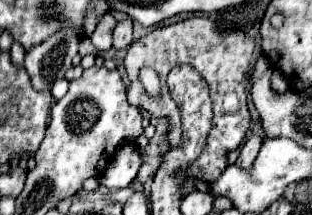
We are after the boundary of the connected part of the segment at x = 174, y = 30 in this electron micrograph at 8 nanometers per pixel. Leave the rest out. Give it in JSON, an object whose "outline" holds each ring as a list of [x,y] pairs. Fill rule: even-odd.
{"outline":[[[191,17],[185,21],[179,21],[169,27],[157,27],[145,37],[137,39],[125,55],[125,69],[129,75],[129,103],[133,107],[147,109],[153,117],[159,119],[169,119],[169,131],[167,131],[167,143],[169,145],[179,145],[181,143],[181,119],[179,119],[179,109],[175,101],[171,99],[171,93],[167,89],[167,73],[179,65],[179,63],[191,63],[207,81],[209,85],[209,95],[213,99],[213,127],[207,135],[207,143],[201,151],[201,155],[185,169],[177,171],[179,183],[185,179],[217,179],[223,169],[227,167],[229,159],[227,155],[235,149],[241,147],[245,141],[249,129],[251,129],[251,115],[247,109],[247,87],[249,87],[249,71],[251,71],[251,53],[253,53],[253,39],[241,31],[225,33],[215,29],[215,25],[205,19],[205,17]],[[143,67],[151,67],[157,71],[159,81],[161,81],[161,97],[153,99],[143,83],[139,81],[139,71]]]}

